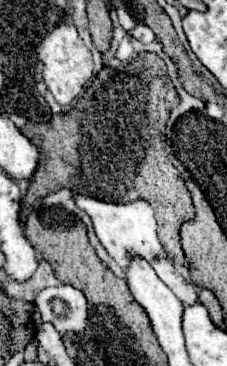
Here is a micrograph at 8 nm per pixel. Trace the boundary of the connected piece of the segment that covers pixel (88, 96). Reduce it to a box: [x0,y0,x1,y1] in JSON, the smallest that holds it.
[21,51,195,265]

